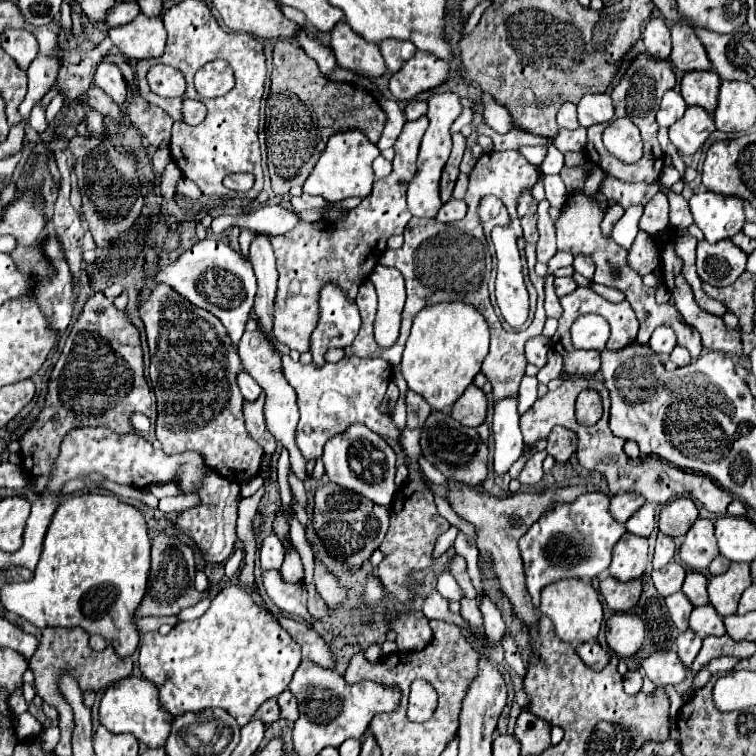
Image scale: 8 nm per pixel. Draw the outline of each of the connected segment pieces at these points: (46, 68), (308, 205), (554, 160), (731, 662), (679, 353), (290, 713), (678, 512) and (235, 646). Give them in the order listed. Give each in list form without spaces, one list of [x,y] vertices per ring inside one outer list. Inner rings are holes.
[[[38,55],[32,61],[32,65],[28,69],[28,93],[20,105],[20,115],[24,117],[24,121],[28,121],[30,109],[34,107],[34,103],[38,99],[42,99],[54,85],[56,71],[58,71],[58,65],[54,65],[54,63],[58,63],[58,61],[52,57],[44,57],[44,55]]]
[[[302,193],[300,197],[292,197],[290,201],[292,201],[294,211],[308,211],[308,209],[328,207],[328,201],[324,201],[322,197],[312,197],[312,195],[306,195],[306,193]]]
[[[550,145],[548,155],[546,155],[544,163],[542,163],[542,171],[546,175],[554,175],[554,173],[560,173],[562,167],[564,167],[564,155],[554,145]]]
[[[718,657],[706,669],[710,669],[712,673],[726,673],[726,671],[732,671],[732,667],[736,665],[736,661],[738,659],[734,659],[734,657]]]
[[[678,345],[678,347],[670,353],[670,359],[672,359],[678,367],[684,367],[684,365],[690,363],[690,353],[688,353],[688,349],[684,349],[684,347]]]
[[[288,689],[278,697],[278,705],[280,705],[280,719],[288,719],[288,721],[298,719],[298,703]]]
[[[678,497],[660,511],[658,527],[664,535],[680,541],[696,519],[698,519],[698,509],[694,501],[688,497]]]
[[[234,583],[226,585],[220,595],[214,597],[212,607],[200,619],[178,623],[168,635],[160,635],[156,631],[144,633],[140,639],[140,671],[158,687],[160,705],[170,715],[220,707],[228,711],[240,727],[244,727],[252,719],[252,715],[264,701],[278,697],[288,687],[300,661],[300,645],[282,629],[272,613],[254,603],[252,593],[246,587]]]

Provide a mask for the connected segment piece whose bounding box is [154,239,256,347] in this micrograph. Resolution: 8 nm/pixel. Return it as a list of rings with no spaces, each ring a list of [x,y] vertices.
[[[216,239],[198,241],[188,251],[184,251],[174,263],[162,267],[154,283],[164,283],[172,287],[174,291],[178,291],[178,295],[182,295],[196,307],[216,315],[228,329],[232,345],[238,346],[256,295],[256,277],[248,259],[244,259],[240,253],[236,253],[222,241]]]

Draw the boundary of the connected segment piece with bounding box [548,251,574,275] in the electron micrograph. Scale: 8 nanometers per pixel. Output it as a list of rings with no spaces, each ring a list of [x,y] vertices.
[[[558,251],[558,253],[548,261],[548,275],[554,275],[554,271],[560,269],[560,267],[572,265],[572,261],[574,261],[574,255],[572,255],[572,253],[560,253],[560,251]]]

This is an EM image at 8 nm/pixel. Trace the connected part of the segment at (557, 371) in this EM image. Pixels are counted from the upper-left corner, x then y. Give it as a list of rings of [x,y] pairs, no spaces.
[[[556,353],[548,355],[548,365],[542,367],[537,374],[539,383],[547,385],[549,381],[560,377],[563,373],[563,359]]]

